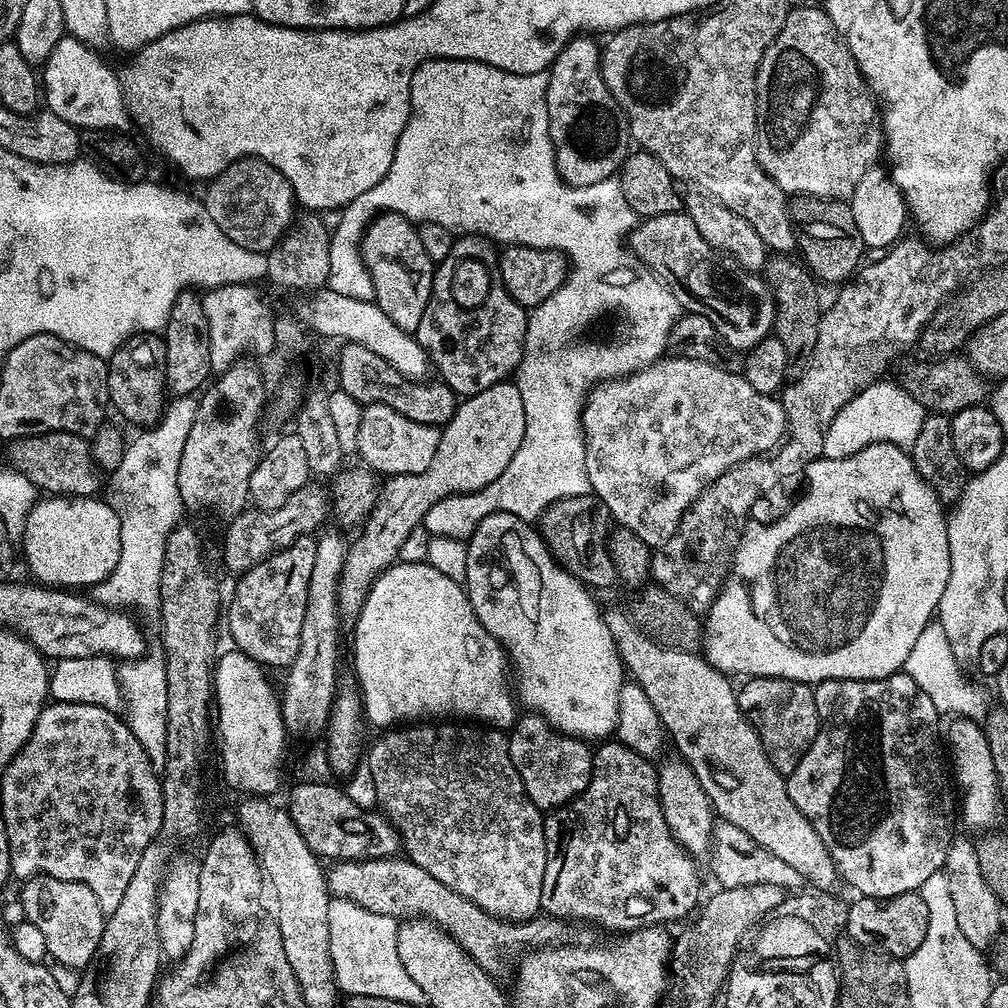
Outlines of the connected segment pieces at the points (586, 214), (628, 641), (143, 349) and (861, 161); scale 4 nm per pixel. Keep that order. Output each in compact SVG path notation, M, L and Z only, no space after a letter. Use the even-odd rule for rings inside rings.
M428 60L422 66L418 66L418 70L412 79L412 113L402 130L402 138L398 138L398 146L394 150L394 162L390 162L390 170L386 170L386 178L382 178L382 182L378 182L378 186L370 186L370 190L366 190L366 194L354 198L354 202L347 204L339 213L340 221L337 222L336 228L334 224L330 232L332 237L330 242L330 274L326 287L334 290L334 294L343 294L346 298L358 298L359 300L375 301L376 298L374 282L370 278L367 265L364 264L361 244L364 241L364 235L369 228L370 221L387 212L404 216L417 226L437 223L438 226L444 226L453 234L487 236L493 242L505 240L503 243L508 246L527 244L530 248L555 248L557 252L564 253L571 261L574 261L574 267L570 272L570 282L565 282L553 296L546 298L546 302L542 302L538 307L531 309L528 317L524 357L514 373L514 382L518 386L518 394L522 394L522 406L526 410L526 434L522 438L522 446L518 446L518 454L514 454L514 458L510 458L510 466L506 466L506 470L502 470L502 474L497 480L490 482L490 486L486 486L477 492L468 492L464 496L447 496L442 498L442 502L434 502L434 506L430 506L423 522L424 527L432 537L464 542L474 534L474 530L478 530L482 518L486 518L495 512L514 514L523 520L536 522L555 500L589 495L592 492L592 487L590 486L586 464L587 448L584 445L585 433L582 417L590 393L597 385L619 380L625 376L632 376L635 372L641 372L642 369L648 368L661 359L669 351L670 330L677 324L682 315L678 298L674 298L672 291L626 247L626 237L636 227L638 217L636 211L630 206L630 202L626 202L626 194L622 194L619 179L603 180L594 186L586 186L585 188L571 188L558 174L556 155L550 138L550 122L548 121L548 107L546 106L547 89L547 72L514 74L473 60ZM603 320L617 320L625 329L610 329L608 340L591 340L590 337L584 336L595 324L600 324Z
M612 608L608 612L607 609L603 617L616 639L616 648L620 651L631 679L644 691L646 698L654 706L671 743L673 740L680 751L679 759L698 778L702 790L712 803L715 815L721 820L734 822L734 826L738 826L738 830L746 830L746 834L750 834L750 838L754 838L758 846L766 846L770 854L775 854L782 858L782 862L794 866L794 870L798 870L798 874L802 874L809 885L813 884L813 889L835 889L835 884L838 884L836 863L832 861L832 856L826 850L818 830L814 830L814 826L802 815L798 806L794 806L785 777L781 776L778 770L774 770L754 726L744 717L743 710L738 706L737 689L733 681L709 664L703 655L670 650L656 644L645 632L640 631L627 611L620 609L619 612L618 609Z
M137 334L132 336L125 344L115 352L113 356L107 357L108 365L108 399L111 407L116 408L132 424L137 424L137 429L147 430L160 423L166 415L166 393L168 383L164 367L166 366L166 346L163 339L156 334Z
M809 4L791 7L778 38L774 38L774 42L766 50L756 75L756 157L759 165L763 168L763 172L785 192L785 195L809 195L829 202L837 202L836 200L849 201L855 190L857 190L857 186L862 180L862 175L868 172L871 167L877 165L879 161L877 158L879 154L881 157L884 148L883 131L878 128L874 130L875 120L877 123L878 106L875 97L871 93L871 88L865 82L864 76L861 75L860 68L857 66L853 55L850 54L848 41L834 26L834 22L830 21L823 7L817 5L816 7L809 6Z

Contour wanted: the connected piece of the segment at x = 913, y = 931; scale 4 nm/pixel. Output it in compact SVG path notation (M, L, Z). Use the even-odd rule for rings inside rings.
M919 891L907 892L879 900L873 896L860 896L847 905L846 925L847 939L871 948L874 952L884 952L887 956L906 958L922 946L922 938L926 938L926 926L930 922L930 914L926 910L926 902L922 902Z

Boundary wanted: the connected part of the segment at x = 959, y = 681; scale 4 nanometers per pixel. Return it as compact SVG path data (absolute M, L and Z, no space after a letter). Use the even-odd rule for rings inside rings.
M933 622L918 634L918 642L910 650L910 658L906 658L903 671L934 702L937 713L952 712L956 716L965 716L971 720L984 718L990 711L988 696L967 676L965 669L954 658L950 650L950 642L946 638L946 630L942 630L939 622Z

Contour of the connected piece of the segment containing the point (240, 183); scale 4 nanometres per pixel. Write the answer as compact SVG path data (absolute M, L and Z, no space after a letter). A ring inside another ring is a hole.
M244 156L226 166L222 174L207 181L205 188L208 189L202 195L202 203L210 218L214 218L218 230L222 230L226 238L247 252L271 252L294 219L294 197L290 182L278 169L270 166L270 162L259 160L256 156Z

